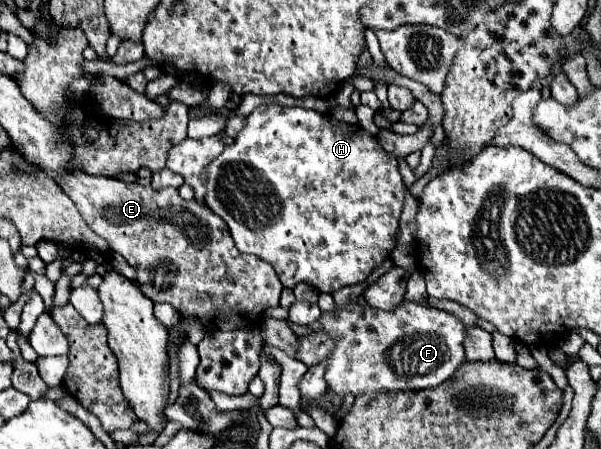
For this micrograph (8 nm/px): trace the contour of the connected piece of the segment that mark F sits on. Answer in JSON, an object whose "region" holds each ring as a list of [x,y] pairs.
{"region":[[[408,301],[400,303],[394,311],[382,311],[372,309],[364,303],[354,303],[348,309],[336,309],[330,313],[324,313],[320,317],[320,323],[328,335],[336,341],[336,349],[332,351],[332,357],[328,357],[328,369],[326,369],[326,383],[340,393],[342,397],[346,393],[396,393],[400,389],[426,389],[436,387],[444,383],[452,373],[464,363],[464,323],[436,307],[426,305],[412,305]]]}

